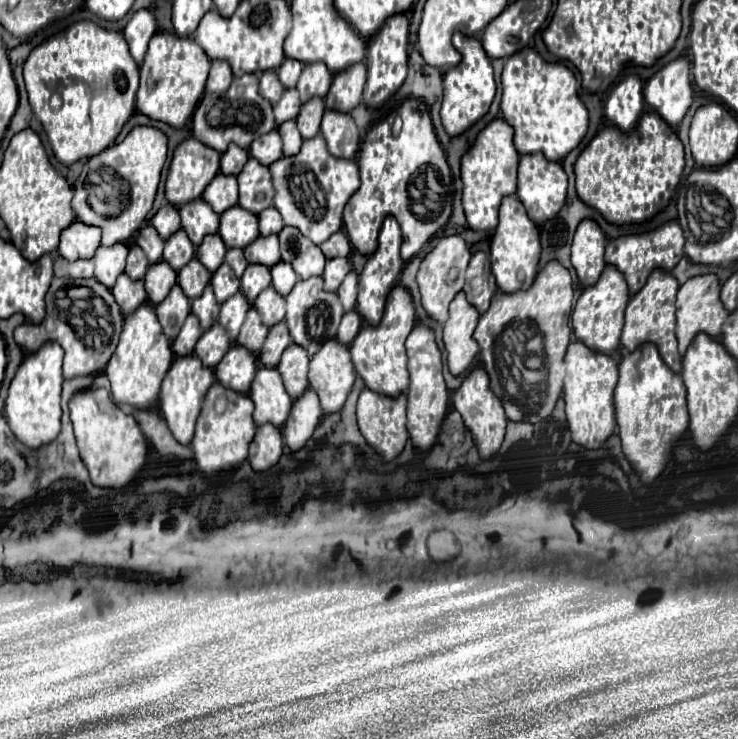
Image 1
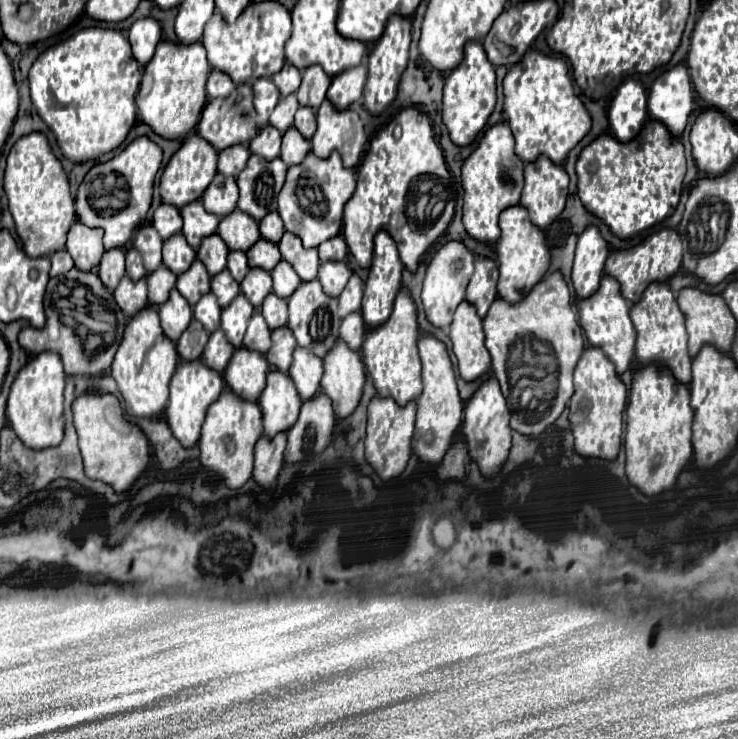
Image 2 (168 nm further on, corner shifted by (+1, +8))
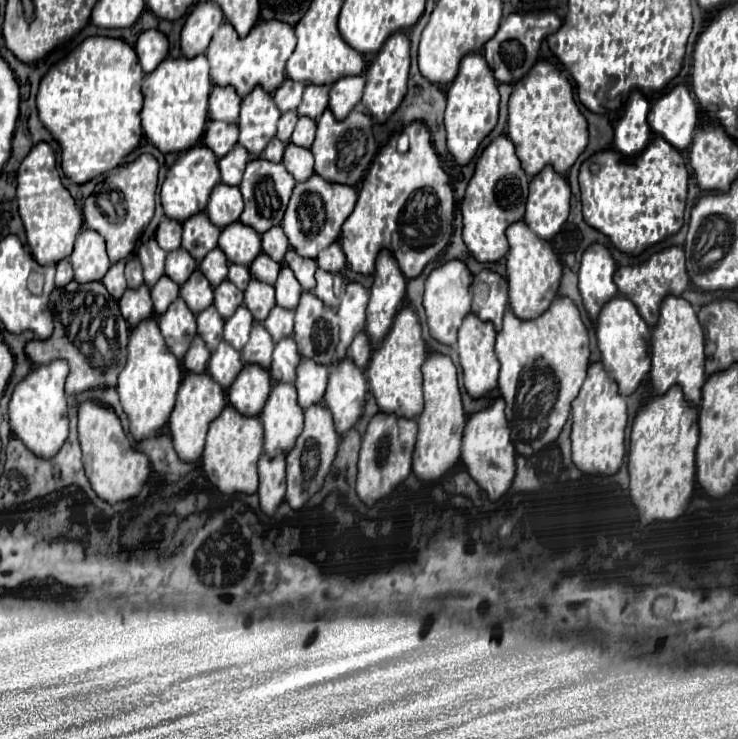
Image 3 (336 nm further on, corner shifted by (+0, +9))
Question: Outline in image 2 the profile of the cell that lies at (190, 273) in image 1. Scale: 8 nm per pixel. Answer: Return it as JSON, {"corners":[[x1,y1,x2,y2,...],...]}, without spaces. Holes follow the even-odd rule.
{"corners":[[194,260,190,270,178,276,176,288,188,300,190,306,194,306,200,300,200,296,208,294,210,292,210,276,208,276,204,264,200,260]]}

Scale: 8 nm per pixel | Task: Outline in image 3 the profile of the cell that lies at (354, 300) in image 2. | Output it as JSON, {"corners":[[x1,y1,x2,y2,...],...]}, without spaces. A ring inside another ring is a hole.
{"corners":[[349,283,345,289,345,295,341,299,341,305,337,309,339,315,339,347,337,347,337,359,343,359,347,353,345,349,353,341,353,335,365,327,365,307,369,301,369,291,361,283]]}

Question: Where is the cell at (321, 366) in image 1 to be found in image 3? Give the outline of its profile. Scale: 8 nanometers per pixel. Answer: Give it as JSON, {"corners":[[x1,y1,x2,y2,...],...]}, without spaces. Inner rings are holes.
{"corners":[[345,357,341,363,329,365,329,385,323,403,333,415,339,435,349,431,363,413,367,397,367,379,353,359]]}

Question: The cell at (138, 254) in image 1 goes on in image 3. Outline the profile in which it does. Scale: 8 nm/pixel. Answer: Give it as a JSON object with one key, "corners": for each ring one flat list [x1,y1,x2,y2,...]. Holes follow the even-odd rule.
{"corners":[[129,257,127,265,125,265,125,277,127,277,127,285,131,289,137,289,143,283,143,267,139,263,137,257]]}

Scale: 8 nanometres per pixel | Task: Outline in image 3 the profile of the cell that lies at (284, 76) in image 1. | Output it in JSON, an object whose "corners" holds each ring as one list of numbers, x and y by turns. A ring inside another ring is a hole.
{"corners":[[285,79,281,83,281,87,277,87,277,91,273,91,273,99,279,107,281,113,285,111,295,111,301,103,301,95,303,95,303,89,305,89,305,83,301,81,293,81,293,79]]}

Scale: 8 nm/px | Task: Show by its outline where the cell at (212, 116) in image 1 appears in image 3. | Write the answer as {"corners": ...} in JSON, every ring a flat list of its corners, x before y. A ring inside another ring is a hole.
{"corners":[[209,119,203,143,217,155,227,155,237,145,237,131,239,127,235,123,217,123,215,119]]}

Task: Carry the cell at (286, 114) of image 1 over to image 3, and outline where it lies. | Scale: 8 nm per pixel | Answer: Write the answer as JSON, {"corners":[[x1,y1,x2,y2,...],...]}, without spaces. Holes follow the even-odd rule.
{"corners":[[287,111,287,113,283,113,283,115,279,117,279,125,277,125,277,137,279,137,283,143,289,143,295,123,297,123,297,113,295,113,295,111]]}

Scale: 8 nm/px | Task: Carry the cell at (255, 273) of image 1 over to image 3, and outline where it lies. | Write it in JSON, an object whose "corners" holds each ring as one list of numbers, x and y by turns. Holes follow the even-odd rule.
{"corners":[[251,279,245,289,245,305,253,313,255,321,265,321,269,311,275,305,275,289,269,283,261,283,259,279]]}

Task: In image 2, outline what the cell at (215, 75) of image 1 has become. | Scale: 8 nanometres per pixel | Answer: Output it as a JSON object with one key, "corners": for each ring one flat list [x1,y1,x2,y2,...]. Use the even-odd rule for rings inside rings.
{"corners":[[212,70,208,84,206,84,206,90,208,90,208,98,222,98,224,100,236,90,236,86,232,84,232,78,228,74]]}

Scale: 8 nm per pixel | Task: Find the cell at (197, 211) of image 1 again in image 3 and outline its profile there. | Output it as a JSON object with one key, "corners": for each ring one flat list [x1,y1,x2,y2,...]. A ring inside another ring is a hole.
{"corners":[[201,211,183,221,183,247,197,261,201,261,207,255,207,251,217,247,219,233,221,229,213,227,213,223,209,223,209,217]]}

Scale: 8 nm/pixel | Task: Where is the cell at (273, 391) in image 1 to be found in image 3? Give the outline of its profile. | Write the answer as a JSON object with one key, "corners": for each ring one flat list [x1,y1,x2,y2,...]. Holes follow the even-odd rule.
{"corners":[[275,383,259,415,265,427,265,453,287,453,303,431,303,409,297,403,297,391,291,383]]}

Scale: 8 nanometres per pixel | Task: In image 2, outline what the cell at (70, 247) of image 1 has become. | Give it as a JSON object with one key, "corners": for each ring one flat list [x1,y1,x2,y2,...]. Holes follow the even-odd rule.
{"corners":[[74,222,68,232,66,250,74,260,74,268,82,272,92,272,106,252,102,246,102,228,88,228,80,222]]}

